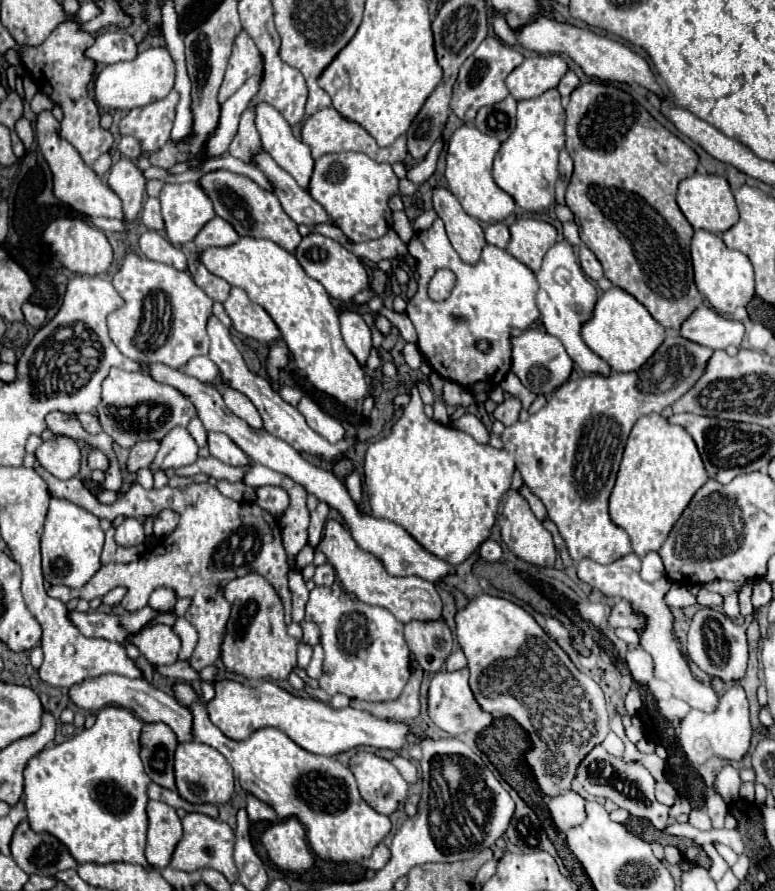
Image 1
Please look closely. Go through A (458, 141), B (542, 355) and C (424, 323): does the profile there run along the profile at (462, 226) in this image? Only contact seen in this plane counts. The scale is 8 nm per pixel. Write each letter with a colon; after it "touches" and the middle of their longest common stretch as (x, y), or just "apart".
A: touches (463, 207)
B: apart
C: touches (455, 249)

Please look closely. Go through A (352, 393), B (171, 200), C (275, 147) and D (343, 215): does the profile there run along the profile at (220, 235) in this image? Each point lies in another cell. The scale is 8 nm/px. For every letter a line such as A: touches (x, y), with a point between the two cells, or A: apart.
A: touches (220, 246)
B: touches (203, 226)
C: apart
D: apart

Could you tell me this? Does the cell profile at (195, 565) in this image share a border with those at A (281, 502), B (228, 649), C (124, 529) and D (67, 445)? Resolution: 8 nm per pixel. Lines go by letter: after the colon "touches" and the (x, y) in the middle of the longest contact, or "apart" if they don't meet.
A: touches (266, 510)
B: touches (230, 603)
C: touches (133, 517)
D: touches (53, 474)

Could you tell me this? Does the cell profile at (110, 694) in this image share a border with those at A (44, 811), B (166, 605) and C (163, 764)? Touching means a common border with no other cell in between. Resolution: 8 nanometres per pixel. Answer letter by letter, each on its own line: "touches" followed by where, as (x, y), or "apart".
A: touches (123, 707)
B: apart
C: touches (165, 725)

